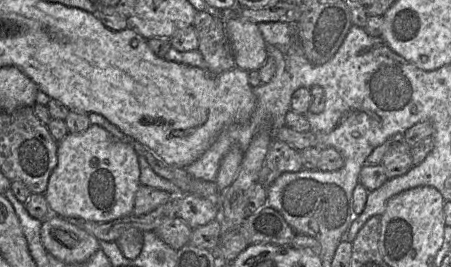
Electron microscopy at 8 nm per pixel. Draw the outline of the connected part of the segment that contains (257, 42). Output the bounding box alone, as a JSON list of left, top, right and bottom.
[225,18,268,72]

